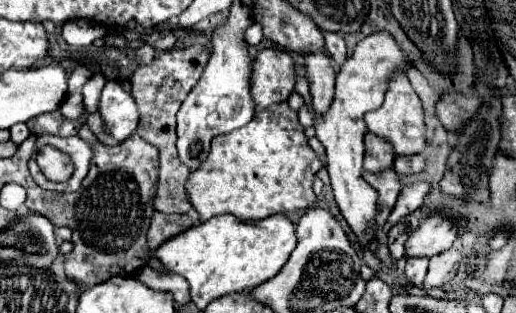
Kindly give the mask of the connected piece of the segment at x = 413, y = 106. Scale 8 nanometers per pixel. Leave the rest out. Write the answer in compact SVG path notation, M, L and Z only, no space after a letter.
M399 72L391 74L383 106L375 112L367 112L365 122L373 134L387 138L393 144L395 154L415 154L425 148L425 124L423 124L421 100L417 98L415 90L411 88L407 76L403 76Z

